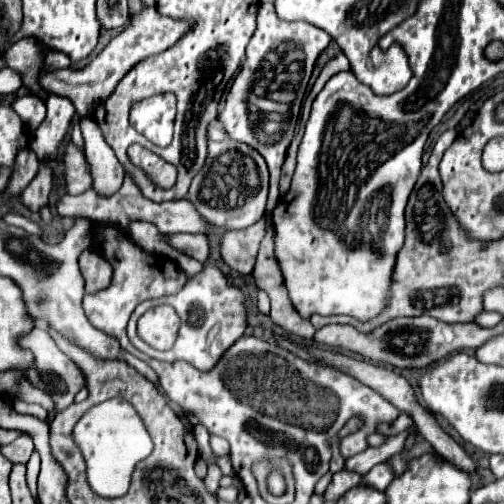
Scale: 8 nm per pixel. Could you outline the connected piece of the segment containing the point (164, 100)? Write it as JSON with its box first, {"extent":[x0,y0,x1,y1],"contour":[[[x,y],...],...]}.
{"extent":[130,94,176,147],"contour":[[[158,94],[136,102],[130,110],[132,126],[146,134],[150,142],[160,147],[168,146],[174,133],[176,116],[176,96],[174,94]]]}

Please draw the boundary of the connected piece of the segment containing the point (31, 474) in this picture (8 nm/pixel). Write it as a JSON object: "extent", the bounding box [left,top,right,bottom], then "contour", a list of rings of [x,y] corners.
{"extent":[26,452,40,500],"contour":[[[34,452],[28,466],[26,466],[26,482],[28,482],[28,488],[32,492],[32,498],[38,500],[38,494],[36,494],[36,480],[38,480],[38,472],[40,472],[40,456]]]}

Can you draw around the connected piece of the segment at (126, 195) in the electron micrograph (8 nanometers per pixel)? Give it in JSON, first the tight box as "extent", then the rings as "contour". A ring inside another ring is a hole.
{"extent":[58,172,208,234],"contour":[[[126,172],[124,186],[114,196],[100,196],[94,190],[86,190],[80,196],[62,194],[58,198],[58,214],[60,216],[86,216],[92,222],[98,224],[110,224],[120,230],[126,230],[130,222],[134,220],[146,220],[152,222],[162,234],[176,234],[176,232],[204,232],[208,228],[208,222],[202,220],[202,216],[196,212],[196,208],[188,200],[174,200],[174,202],[152,202],[142,196],[140,188],[134,184],[132,176]]]}

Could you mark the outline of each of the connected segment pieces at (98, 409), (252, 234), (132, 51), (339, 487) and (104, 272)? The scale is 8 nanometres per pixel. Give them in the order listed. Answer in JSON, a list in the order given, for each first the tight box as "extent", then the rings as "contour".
[{"extent":[72,400,152,496],"contour":[[[106,400],[90,408],[72,430],[74,444],[80,448],[86,462],[86,478],[98,496],[124,496],[130,486],[130,476],[138,462],[152,452],[152,440],[142,424],[142,418],[126,400]]]},{"extent":[220,217,268,276],"contour":[[[263,217],[246,229],[226,230],[222,234],[220,254],[222,254],[222,260],[230,266],[230,270],[236,270],[242,276],[252,272],[260,240],[265,236],[268,225],[267,218]]]},{"extent":[40,8,194,118],"contour":[[[156,8],[142,10],[140,14],[136,14],[132,18],[132,24],[124,32],[120,32],[106,46],[106,50],[102,54],[98,54],[86,68],[56,70],[56,72],[40,70],[40,84],[46,92],[54,92],[58,96],[66,96],[68,100],[72,100],[76,112],[82,118],[90,118],[90,112],[94,112],[94,104],[100,104],[102,100],[106,100],[114,92],[114,86],[118,86],[122,76],[126,76],[126,72],[130,72],[130,68],[134,68],[134,64],[174,46],[186,32],[190,32],[190,28],[194,28],[192,20],[174,20],[168,16],[160,16],[156,12]]]},{"extent":[324,470,362,500],"contour":[[[342,470],[342,472],[336,472],[324,498],[326,500],[338,500],[344,492],[348,492],[350,488],[358,486],[362,480],[362,474],[356,474],[356,472],[348,472],[348,470]]]},{"extent":[80,248,112,294],"contour":[[[92,248],[80,254],[80,272],[86,282],[86,294],[100,292],[102,288],[110,286],[110,280],[112,280],[110,262]]]}]

